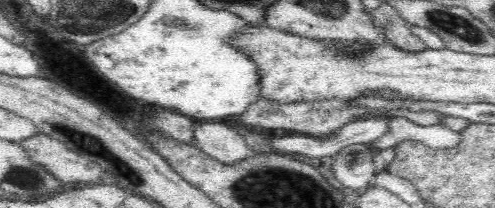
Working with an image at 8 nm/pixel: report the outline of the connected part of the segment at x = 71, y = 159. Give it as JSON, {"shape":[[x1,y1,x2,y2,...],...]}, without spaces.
{"shape":[[38,132,19,142,30,161,44,167,63,184,91,185,103,181,106,172,97,162,70,150,63,142]]}

